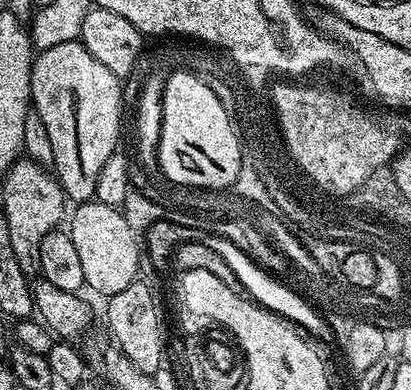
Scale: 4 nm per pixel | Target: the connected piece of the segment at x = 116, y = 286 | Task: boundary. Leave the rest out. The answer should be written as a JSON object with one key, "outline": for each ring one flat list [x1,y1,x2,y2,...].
{"outline":[[96,200,80,203,77,210,67,222,67,232,79,252,79,260,83,263,85,286,95,293,108,296,115,292,123,292,127,284,131,284,139,277,142,269,139,256,142,247,139,245,138,235,131,232,124,213,118,207,108,206]]}

